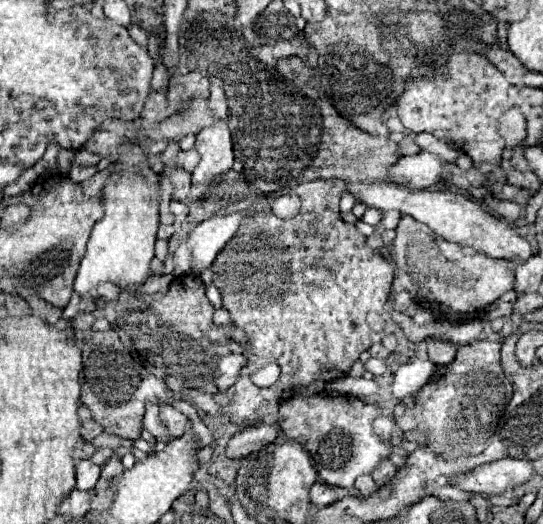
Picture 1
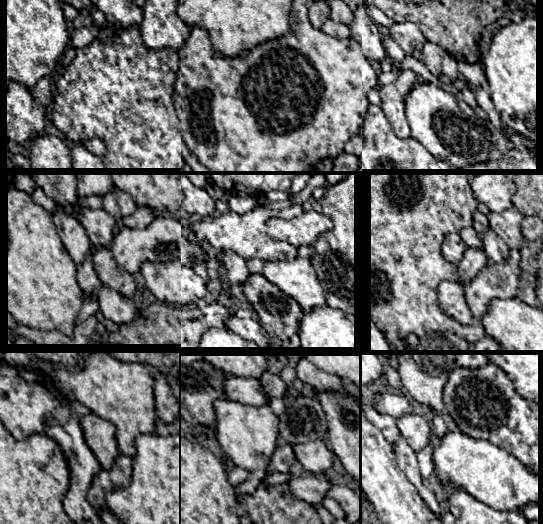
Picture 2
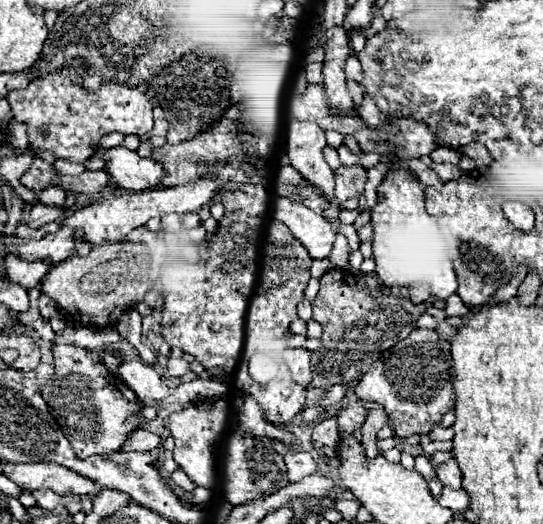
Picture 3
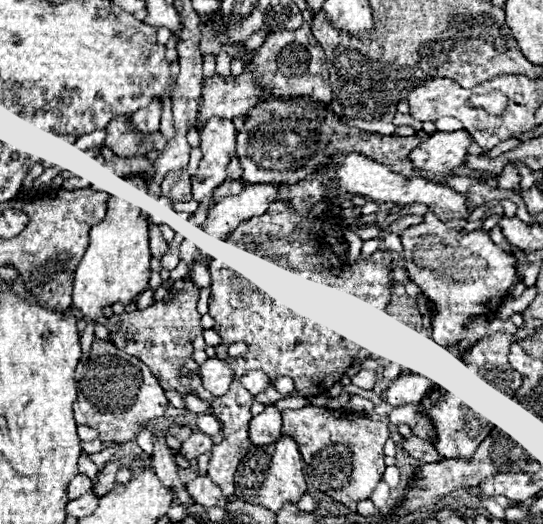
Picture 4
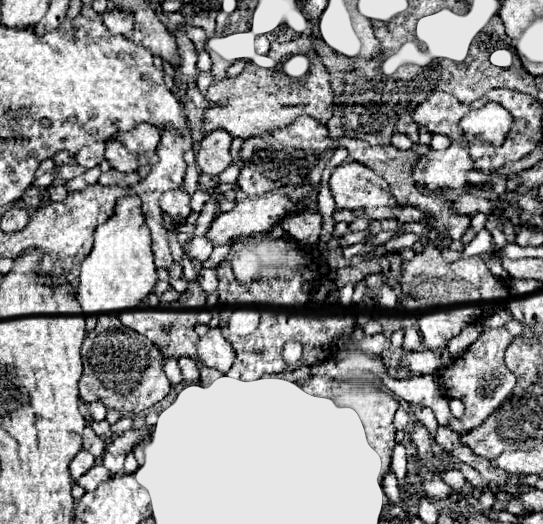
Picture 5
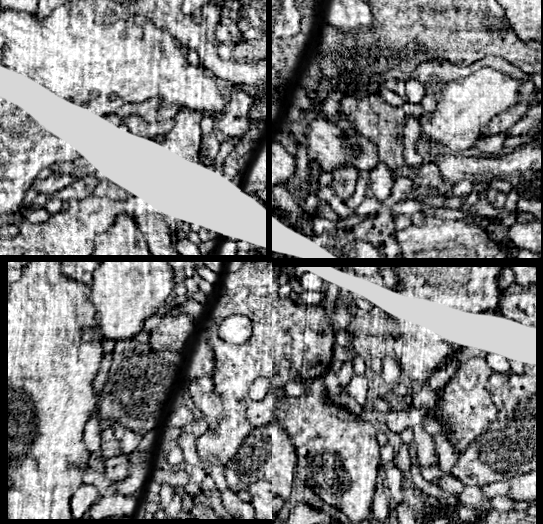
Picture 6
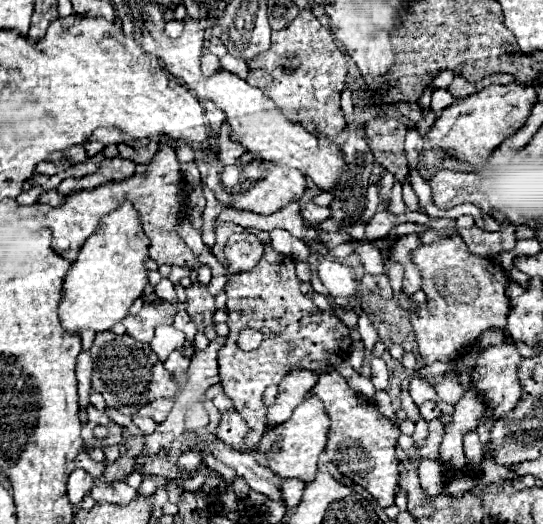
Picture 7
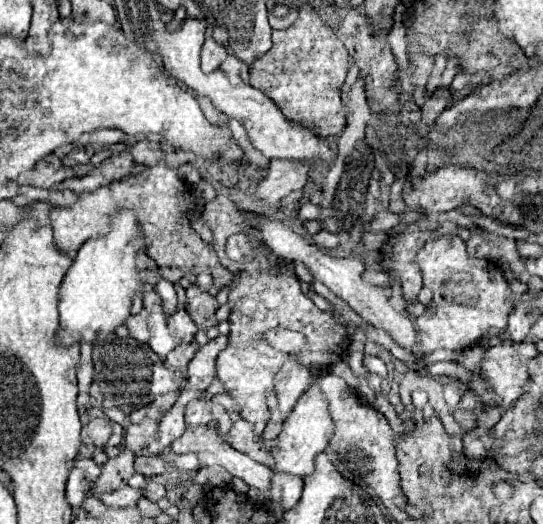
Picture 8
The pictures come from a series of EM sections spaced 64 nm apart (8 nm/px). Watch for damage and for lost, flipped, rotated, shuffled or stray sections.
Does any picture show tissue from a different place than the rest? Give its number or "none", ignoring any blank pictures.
2

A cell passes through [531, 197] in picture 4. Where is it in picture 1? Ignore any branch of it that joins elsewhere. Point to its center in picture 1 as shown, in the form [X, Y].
[511, 211]

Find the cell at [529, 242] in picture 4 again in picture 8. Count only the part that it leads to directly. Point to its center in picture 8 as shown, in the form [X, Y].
[542, 267]

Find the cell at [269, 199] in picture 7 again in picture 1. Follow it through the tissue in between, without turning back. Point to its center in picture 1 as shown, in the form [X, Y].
[206, 240]

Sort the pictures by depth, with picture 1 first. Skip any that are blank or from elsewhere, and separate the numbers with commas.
1, 3, 4, 5, 6, 7, 8

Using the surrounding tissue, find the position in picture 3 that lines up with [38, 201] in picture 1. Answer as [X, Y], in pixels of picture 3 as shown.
[495, 199]

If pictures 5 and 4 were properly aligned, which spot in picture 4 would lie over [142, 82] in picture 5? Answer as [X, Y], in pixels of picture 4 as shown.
[150, 62]

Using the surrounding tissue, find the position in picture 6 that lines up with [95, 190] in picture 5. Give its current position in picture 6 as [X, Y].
[89, 201]

